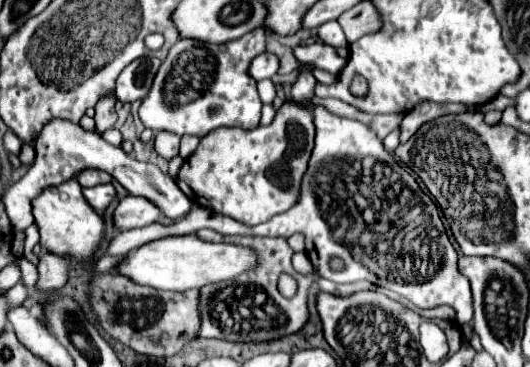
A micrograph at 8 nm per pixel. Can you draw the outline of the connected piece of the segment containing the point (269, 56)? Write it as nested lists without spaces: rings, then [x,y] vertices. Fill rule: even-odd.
[[[261,53],[251,61],[249,73],[255,81],[261,79],[271,79],[279,71],[279,57],[273,53]]]

